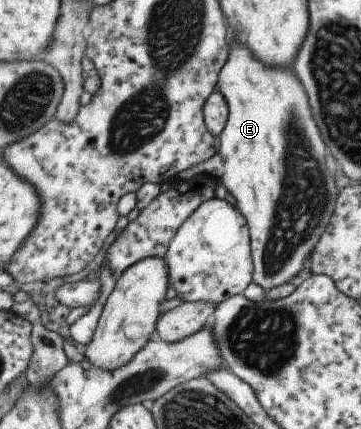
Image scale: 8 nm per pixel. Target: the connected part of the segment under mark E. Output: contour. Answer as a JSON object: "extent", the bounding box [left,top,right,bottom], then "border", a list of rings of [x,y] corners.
{"extent":[178,41,340,293],"border":[[[232,41],[232,53],[219,77],[218,90],[229,107],[229,119],[220,133],[219,150],[206,163],[199,163],[178,175],[178,182],[200,174],[212,177],[224,185],[236,200],[236,205],[249,222],[253,247],[253,283],[270,293],[276,287],[300,273],[304,261],[312,257],[314,247],[332,223],[340,191],[333,174],[326,165],[329,151],[314,119],[308,93],[292,67],[270,67],[254,57],[254,53],[240,41]]]}

